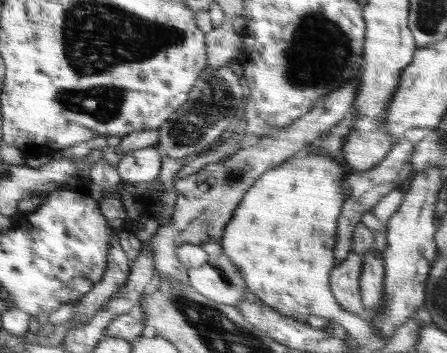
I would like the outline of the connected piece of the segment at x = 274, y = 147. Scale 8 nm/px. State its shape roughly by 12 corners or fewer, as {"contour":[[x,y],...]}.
{"contour":[[355,77],[256,145],[175,179],[147,242],[157,278],[189,284],[175,247],[222,237],[263,172],[351,113]]}

